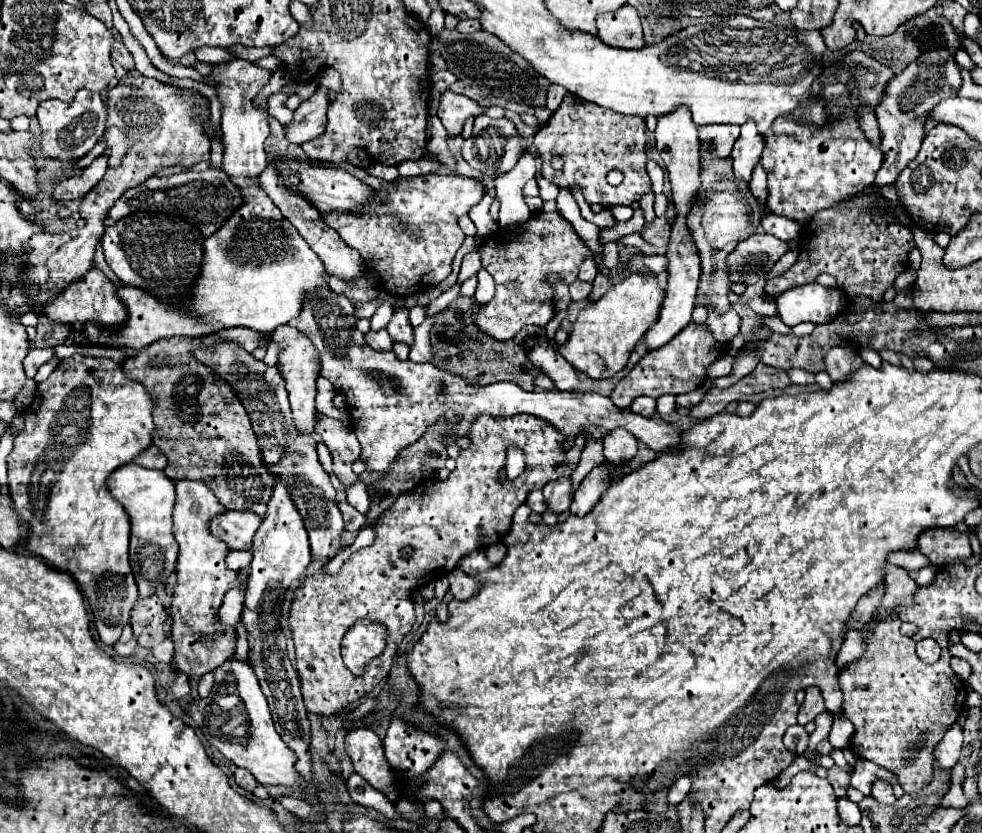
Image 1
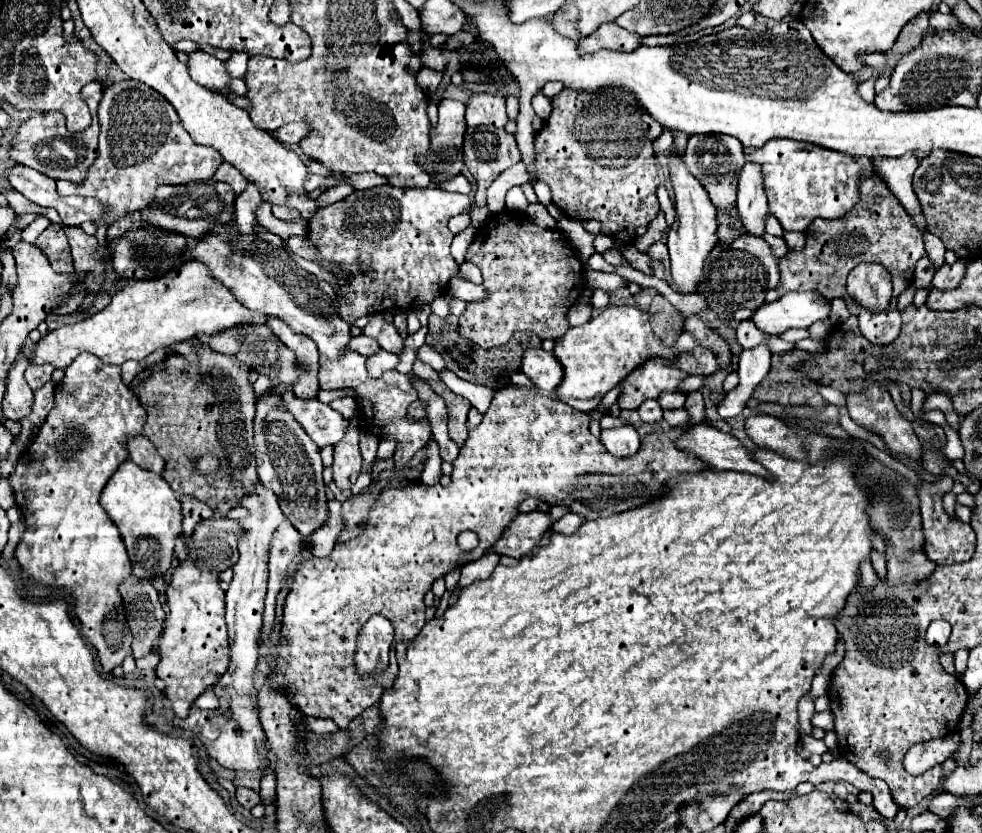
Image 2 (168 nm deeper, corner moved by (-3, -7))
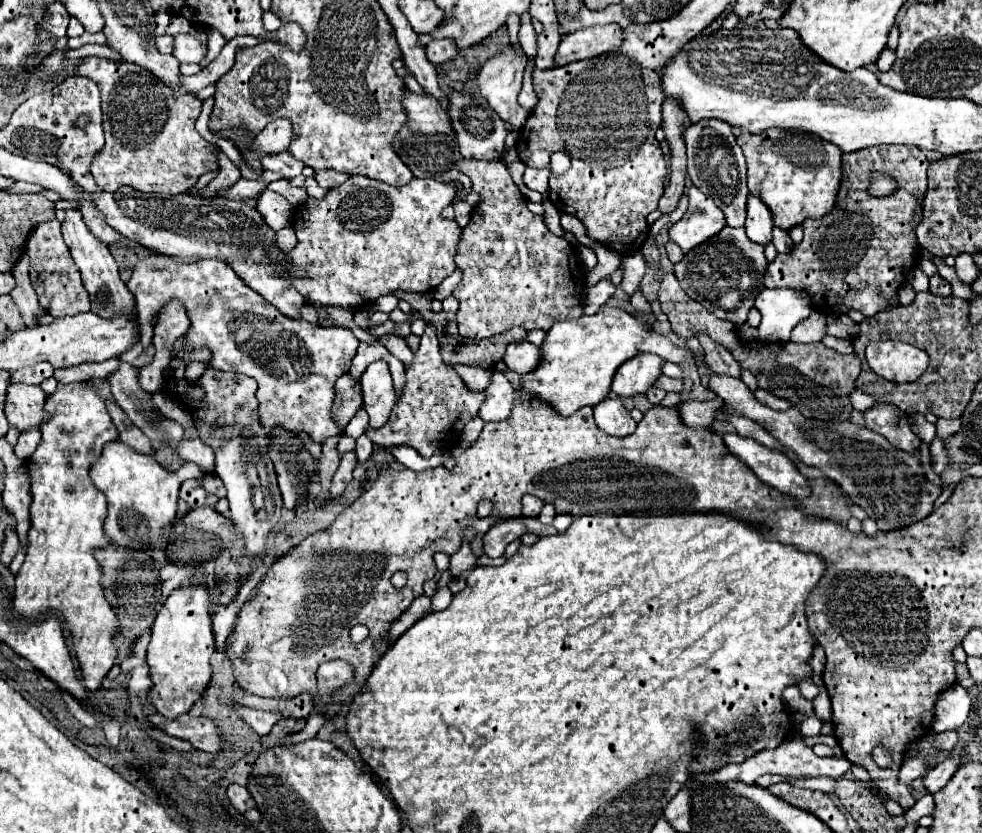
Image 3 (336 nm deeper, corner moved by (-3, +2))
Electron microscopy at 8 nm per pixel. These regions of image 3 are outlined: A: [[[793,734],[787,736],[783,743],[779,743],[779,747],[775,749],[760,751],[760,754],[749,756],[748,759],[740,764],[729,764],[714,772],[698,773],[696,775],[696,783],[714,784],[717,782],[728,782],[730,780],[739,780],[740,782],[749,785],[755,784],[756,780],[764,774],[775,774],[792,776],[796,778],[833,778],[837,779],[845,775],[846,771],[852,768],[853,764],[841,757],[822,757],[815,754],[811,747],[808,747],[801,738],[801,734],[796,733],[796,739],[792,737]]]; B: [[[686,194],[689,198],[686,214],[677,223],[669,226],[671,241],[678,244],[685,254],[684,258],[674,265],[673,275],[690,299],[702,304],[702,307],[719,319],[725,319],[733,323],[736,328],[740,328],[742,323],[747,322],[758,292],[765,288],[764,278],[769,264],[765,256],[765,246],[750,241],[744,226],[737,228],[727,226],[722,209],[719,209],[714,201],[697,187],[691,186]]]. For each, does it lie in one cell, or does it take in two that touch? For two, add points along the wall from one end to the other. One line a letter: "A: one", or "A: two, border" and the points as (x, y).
A: one
B: two, border (727, 226), (724, 226), (716, 234), (698, 243), (685, 254)

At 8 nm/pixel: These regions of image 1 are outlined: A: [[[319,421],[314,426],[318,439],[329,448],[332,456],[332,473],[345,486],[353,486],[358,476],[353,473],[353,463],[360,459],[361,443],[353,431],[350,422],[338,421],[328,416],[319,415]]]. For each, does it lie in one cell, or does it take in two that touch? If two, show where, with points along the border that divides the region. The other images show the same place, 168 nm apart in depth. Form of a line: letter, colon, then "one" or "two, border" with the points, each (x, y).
A: one

